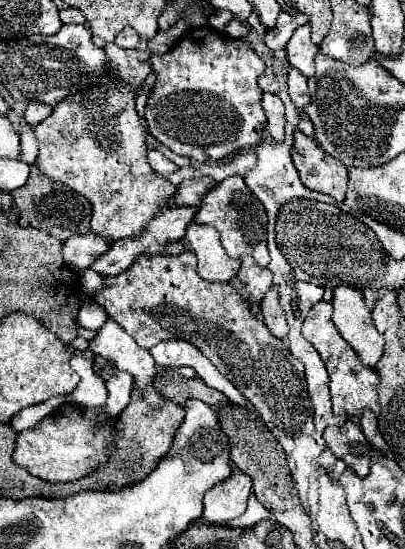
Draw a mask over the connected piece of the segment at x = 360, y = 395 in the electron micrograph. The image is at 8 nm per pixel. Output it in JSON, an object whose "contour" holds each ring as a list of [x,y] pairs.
{"contour":[[[319,301],[309,315],[303,321],[303,337],[317,349],[321,355],[327,373],[329,373],[329,387],[331,387],[331,401],[333,401],[333,413],[335,415],[347,415],[347,417],[361,417],[363,411],[371,409],[375,415],[379,415],[381,405],[379,405],[379,375],[375,369],[367,369],[353,347],[339,335],[335,323],[331,321],[333,305]]]}

